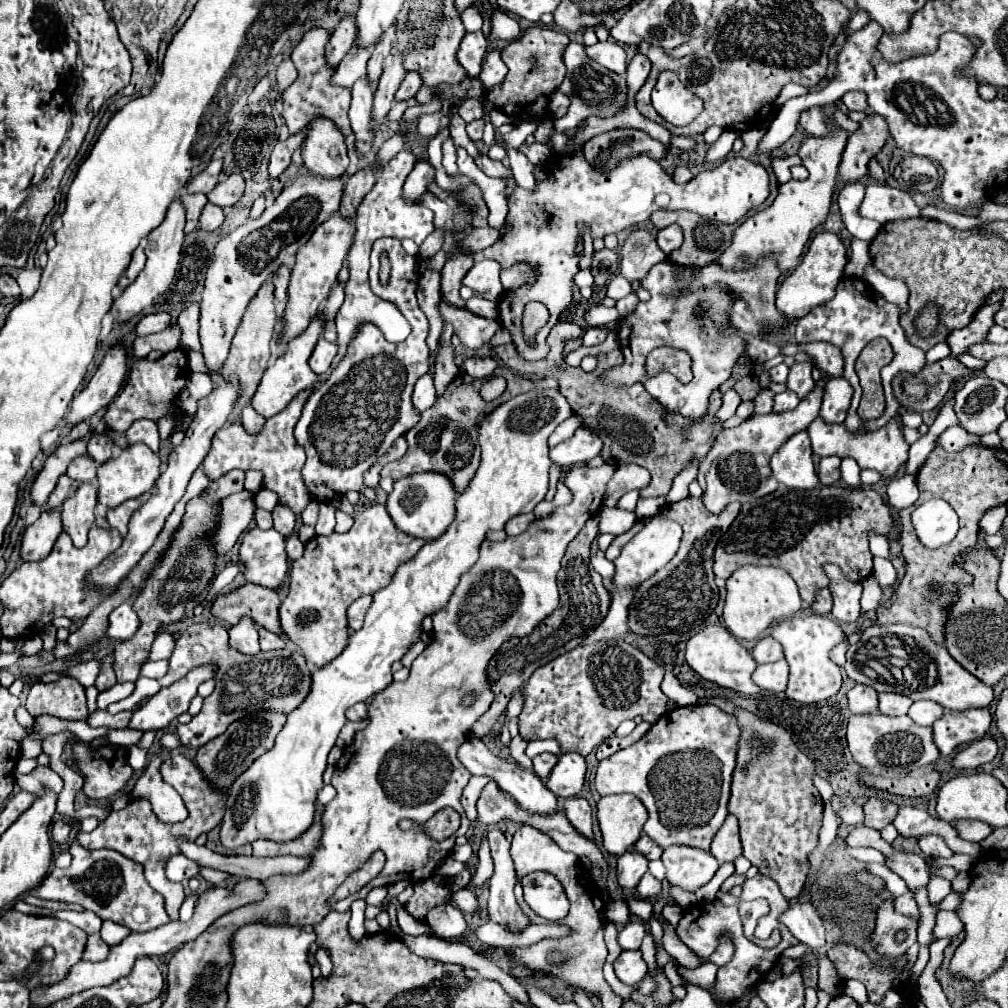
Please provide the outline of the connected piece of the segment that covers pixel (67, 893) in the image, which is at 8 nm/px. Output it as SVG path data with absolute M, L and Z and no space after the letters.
M74 838L70 844L72 864L68 868L52 868L52 872L44 878L38 888L32 888L30 894L46 898L46 900L60 900L68 904L80 904L84 910L92 910L102 920L112 920L120 926L126 926L132 934L140 934L146 930L154 930L170 922L170 916L164 908L164 898L158 894L144 878L142 866L134 860L116 854L114 850L86 850L78 846Z

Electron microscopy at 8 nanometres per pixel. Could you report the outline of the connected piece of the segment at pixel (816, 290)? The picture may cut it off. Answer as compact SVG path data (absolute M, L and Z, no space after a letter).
M818 232L812 238L808 252L802 256L802 262L798 264L798 268L794 272L790 272L778 286L778 292L776 292L778 310L786 316L802 318L814 306L830 300L834 296L834 290L836 290L842 274L844 274L846 262L848 262L848 258L846 258L846 248L844 248L842 240L832 232Z

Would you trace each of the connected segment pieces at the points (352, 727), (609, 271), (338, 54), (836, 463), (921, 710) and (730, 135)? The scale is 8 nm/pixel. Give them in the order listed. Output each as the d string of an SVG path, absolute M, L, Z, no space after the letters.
M362 720L362 722L346 722L346 724L342 726L342 730L340 730L338 746L340 746L340 748L346 748L346 746L352 742L354 734L356 734L358 730L362 730L364 726L366 726L366 720Z
M608 248L594 250L590 272L594 276L596 286L604 286L616 270L618 270L618 254L614 250L608 250Z
M344 14L326 44L326 58L332 66L338 66L344 54L354 46L354 38L358 38L358 26L354 26L354 14Z
M828 456L828 458L820 458L820 470L818 470L818 476L820 476L820 482L824 486L832 486L840 480L840 460L836 456Z
M918 700L910 706L908 716L920 726L932 726L944 714L944 708L932 700Z
M724 130L720 138L710 146L705 157L705 162L715 163L723 160L726 155L732 151L733 143L739 136L739 132L734 132L734 130Z

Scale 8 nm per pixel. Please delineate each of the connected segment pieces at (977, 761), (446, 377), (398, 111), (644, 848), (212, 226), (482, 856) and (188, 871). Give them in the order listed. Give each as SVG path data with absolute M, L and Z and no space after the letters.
M982 738L972 742L968 748L960 750L956 754L956 758L952 760L952 766L958 770L970 770L970 768L978 768L986 762L990 762L998 752L998 746L994 740L990 738Z
M444 322L444 330L442 330L442 336L440 336L440 348L434 356L434 384L436 384L438 396L452 382L452 378L460 372L460 368L454 362L454 346L450 342L452 334L454 334L452 326L446 326L446 322Z
M411 98L408 101L404 102L394 102L390 114L388 114L388 120L400 120L402 118L402 112L406 110L409 106L415 106L417 104L415 98Z
M642 834L642 836L638 838L638 842L634 844L634 848L636 848L638 852L642 852L648 860L658 860L658 858L662 856L662 848L660 848L652 838L648 838L646 834Z
M206 204L206 208L202 210L202 216L200 216L200 228L202 230L216 230L222 226L222 222L224 222L222 208L218 208L214 204Z
M485 839L478 851L479 864L477 866L476 872L473 876L473 884L478 887L482 887L493 874L493 861L490 854L490 848L488 841Z
M174 854L170 862L166 862L166 876L172 882L184 882L194 876L198 876L198 864L192 860L186 860L182 854Z

